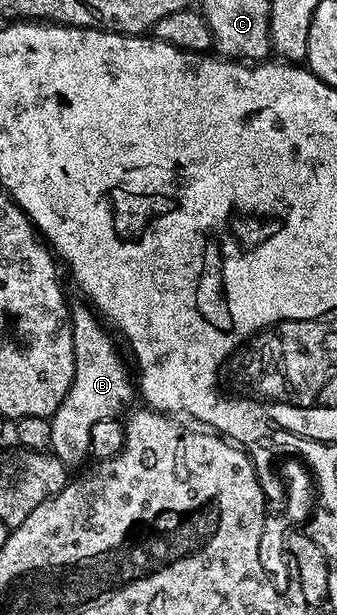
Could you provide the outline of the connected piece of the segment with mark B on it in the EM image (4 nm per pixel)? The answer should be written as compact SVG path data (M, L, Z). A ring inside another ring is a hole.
M75 305L71 309L70 324L73 326L74 354L72 386L65 395L64 402L49 419L52 430L49 449L67 468L73 468L86 456L89 457L92 427L96 422L121 417L127 411L126 405L136 394L131 371L129 374L115 342L106 332L108 330L93 309L84 306Z

